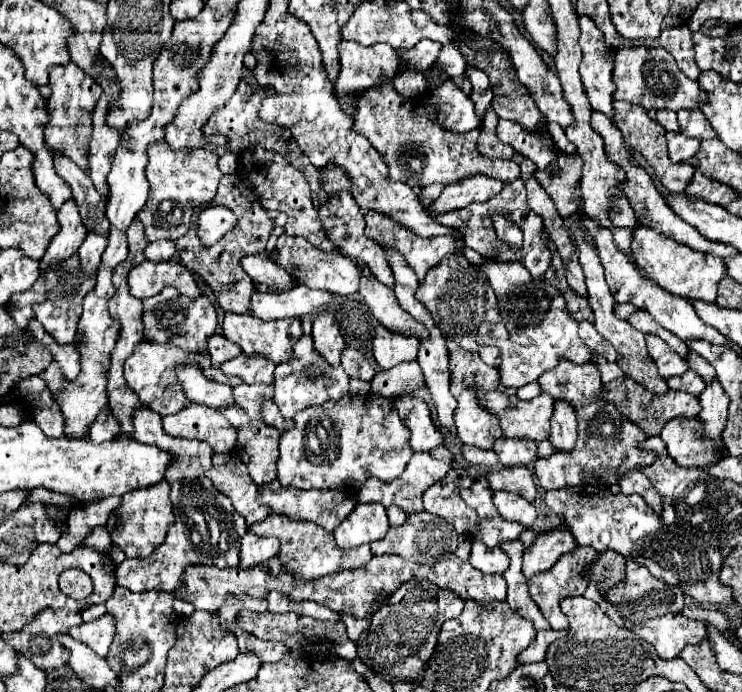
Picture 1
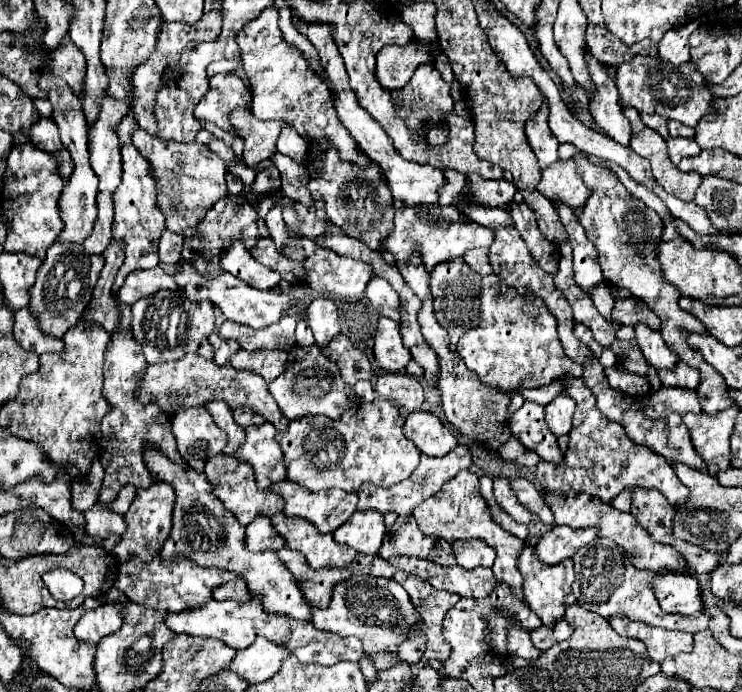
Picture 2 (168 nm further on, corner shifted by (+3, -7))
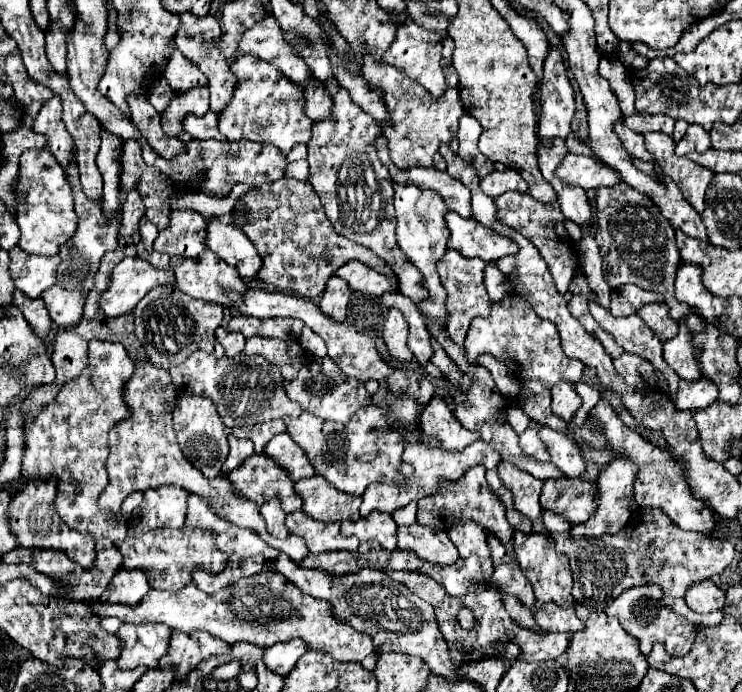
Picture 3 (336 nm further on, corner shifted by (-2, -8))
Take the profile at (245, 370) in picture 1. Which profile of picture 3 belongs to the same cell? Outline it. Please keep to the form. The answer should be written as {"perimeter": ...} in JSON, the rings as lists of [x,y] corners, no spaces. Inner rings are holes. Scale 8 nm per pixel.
{"perimeter":[[[251,337],[245,345],[247,355],[263,355],[267,361],[277,365],[285,379],[297,377],[303,365],[303,349],[297,341],[281,341],[271,337]]]}

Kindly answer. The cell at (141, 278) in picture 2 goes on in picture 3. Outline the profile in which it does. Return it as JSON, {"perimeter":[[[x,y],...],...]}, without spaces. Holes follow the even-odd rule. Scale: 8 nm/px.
{"perimeter":[[[125,257],[111,273],[111,285],[99,297],[99,307],[107,317],[121,317],[157,285],[173,285],[173,271],[157,269],[139,257]]]}

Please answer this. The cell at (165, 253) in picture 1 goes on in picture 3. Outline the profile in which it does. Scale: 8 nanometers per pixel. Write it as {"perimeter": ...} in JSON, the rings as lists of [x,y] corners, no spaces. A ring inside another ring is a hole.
{"perimeter":[[[173,211],[169,215],[169,227],[159,231],[153,241],[153,249],[167,255],[197,257],[207,245],[207,221],[197,211]]]}

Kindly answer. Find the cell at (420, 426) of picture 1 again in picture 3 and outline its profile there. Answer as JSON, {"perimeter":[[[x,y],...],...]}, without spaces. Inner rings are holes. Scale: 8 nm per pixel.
{"perimeter":[[[433,397],[423,407],[421,427],[423,427],[425,435],[433,435],[441,441],[441,449],[461,451],[479,439],[477,433],[469,433],[469,429],[465,429],[457,421],[453,411],[449,409],[449,405],[441,397]]]}

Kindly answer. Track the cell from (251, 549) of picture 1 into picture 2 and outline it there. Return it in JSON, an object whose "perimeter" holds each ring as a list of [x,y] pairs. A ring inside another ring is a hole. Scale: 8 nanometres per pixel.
{"perimeter":[[[258,516],[246,526],[246,548],[250,552],[276,552],[284,548],[284,538],[272,528],[268,516]]]}

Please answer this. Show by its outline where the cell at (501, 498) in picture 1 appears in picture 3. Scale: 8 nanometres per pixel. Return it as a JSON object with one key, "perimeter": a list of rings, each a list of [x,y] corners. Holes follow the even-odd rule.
{"perimeter":[[[501,461],[499,463],[499,477],[501,477],[503,485],[507,489],[511,489],[517,511],[521,511],[531,521],[535,521],[541,515],[541,511],[543,511],[541,505],[539,505],[539,495],[541,495],[543,483],[539,479],[531,477],[525,471],[513,469],[509,465],[509,461]]]}

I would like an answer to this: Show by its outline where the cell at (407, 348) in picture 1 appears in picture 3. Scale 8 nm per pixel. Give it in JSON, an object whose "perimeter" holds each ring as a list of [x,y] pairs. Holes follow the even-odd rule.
{"perimeter":[[[389,309],[385,327],[383,327],[383,339],[389,347],[389,353],[401,361],[411,361],[413,353],[407,347],[407,335],[409,335],[409,323],[405,321],[403,313],[399,309]]]}

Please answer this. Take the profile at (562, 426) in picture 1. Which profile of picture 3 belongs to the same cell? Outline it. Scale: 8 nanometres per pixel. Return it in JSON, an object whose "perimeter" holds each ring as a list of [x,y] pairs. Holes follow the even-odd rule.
{"perimeter":[[[561,381],[561,383],[553,385],[551,393],[553,393],[553,413],[565,421],[571,421],[575,411],[581,407],[581,397],[575,391],[573,383]]]}

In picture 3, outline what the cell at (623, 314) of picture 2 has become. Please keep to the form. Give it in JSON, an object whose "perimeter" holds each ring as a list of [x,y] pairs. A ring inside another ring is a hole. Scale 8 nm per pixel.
{"perimeter":[[[621,285],[613,289],[611,297],[611,313],[615,317],[627,317],[641,309],[641,305],[647,303],[663,303],[661,293],[649,293],[647,289],[641,289],[637,285]]]}

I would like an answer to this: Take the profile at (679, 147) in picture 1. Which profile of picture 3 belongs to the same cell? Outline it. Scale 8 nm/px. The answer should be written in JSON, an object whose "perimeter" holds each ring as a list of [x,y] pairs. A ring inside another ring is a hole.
{"perimeter":[[[689,125],[685,137],[677,143],[675,153],[677,155],[687,155],[687,153],[703,153],[711,147],[711,137],[709,131],[705,131],[701,125]]]}

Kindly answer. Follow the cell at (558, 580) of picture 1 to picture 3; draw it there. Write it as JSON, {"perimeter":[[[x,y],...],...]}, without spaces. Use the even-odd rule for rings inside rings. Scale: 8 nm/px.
{"perimeter":[[[513,533],[513,551],[521,565],[521,571],[533,585],[533,593],[537,597],[537,607],[541,607],[543,603],[549,603],[549,601],[557,603],[561,607],[571,607],[575,603],[573,595],[571,595],[573,577],[571,577],[571,569],[569,569],[569,559],[555,551],[553,539],[547,533]]]}

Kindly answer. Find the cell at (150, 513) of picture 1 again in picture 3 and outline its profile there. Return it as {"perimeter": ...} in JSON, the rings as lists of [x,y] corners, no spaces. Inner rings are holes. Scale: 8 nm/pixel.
{"perimeter":[[[177,485],[147,489],[143,503],[133,511],[129,523],[129,533],[147,533],[157,527],[181,529],[187,513],[189,491]]]}

